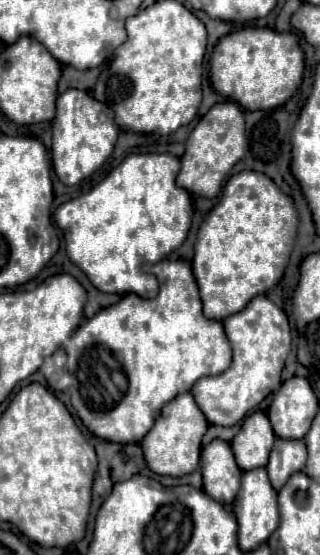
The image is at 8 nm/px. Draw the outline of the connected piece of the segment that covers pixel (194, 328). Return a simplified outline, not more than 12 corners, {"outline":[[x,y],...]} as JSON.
{"outline":[[186,260],[156,264],[68,340],[74,402],[132,444],[230,366]]}

